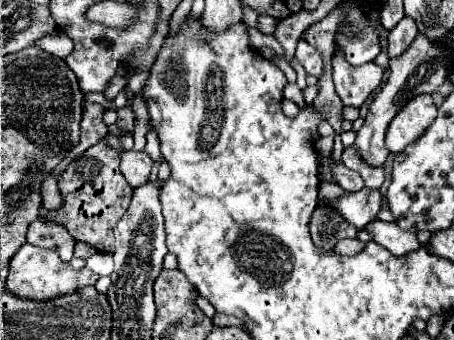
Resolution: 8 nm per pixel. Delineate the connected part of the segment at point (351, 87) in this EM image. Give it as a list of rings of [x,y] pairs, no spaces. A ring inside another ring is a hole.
[[[340,51],[332,57],[332,67],[336,93],[340,95],[344,105],[356,109],[360,109],[362,103],[368,99],[368,95],[378,89],[384,77],[384,69],[378,63],[368,61],[366,65],[354,67],[346,61],[346,57],[342,57]]]

